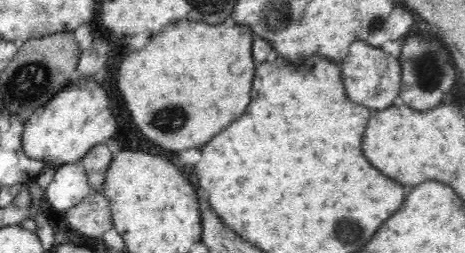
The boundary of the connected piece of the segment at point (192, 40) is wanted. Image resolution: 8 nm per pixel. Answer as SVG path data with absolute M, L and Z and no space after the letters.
M177 21L159 31L141 51L127 52L119 68L118 89L130 115L141 131L168 151L203 147L211 137L239 119L251 103L255 59L253 29L249 25L209 25L205 21Z

